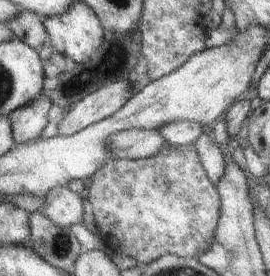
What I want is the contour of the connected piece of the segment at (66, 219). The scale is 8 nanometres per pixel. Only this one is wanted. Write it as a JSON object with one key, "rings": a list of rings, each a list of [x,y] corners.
{"rings":[[[68,185],[51,189],[43,199],[41,212],[56,225],[67,228],[83,221],[83,199]]]}

